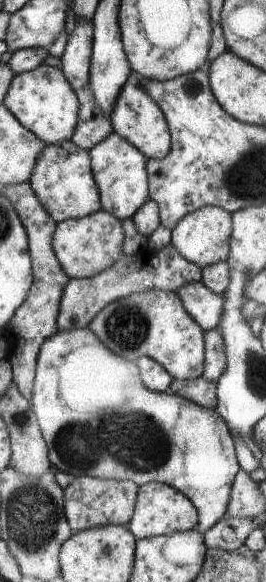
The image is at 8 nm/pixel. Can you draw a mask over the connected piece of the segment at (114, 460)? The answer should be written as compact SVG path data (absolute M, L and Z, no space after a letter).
M87 328L67 329L55 332L55 335L47 337L43 341L37 355L37 367L31 395L32 413L36 415L39 427L41 428L43 439L47 443L49 459L53 463L52 467L57 471L69 473L74 477L91 476L101 479L113 480L131 480L138 486L145 485L149 482L159 482L170 485L177 491L184 493L195 505L199 513L199 523L197 531L205 533L210 527L213 527L227 513L227 505L231 497L230 489L234 485L234 479L237 473L241 471L236 455L236 449L232 438L229 425L224 423L223 417L219 415L216 409L201 407L198 403L185 399L180 395L169 394L168 392L154 392L144 386L141 379L140 369L136 362L129 361L114 351L111 351L100 339Z

